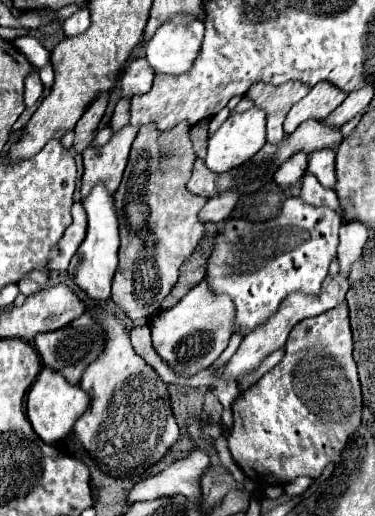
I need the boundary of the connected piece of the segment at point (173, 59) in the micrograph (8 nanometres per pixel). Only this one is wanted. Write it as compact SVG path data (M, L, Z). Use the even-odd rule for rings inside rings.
M176 16L162 24L146 42L144 58L154 74L184 74L190 70L204 36L202 20Z

